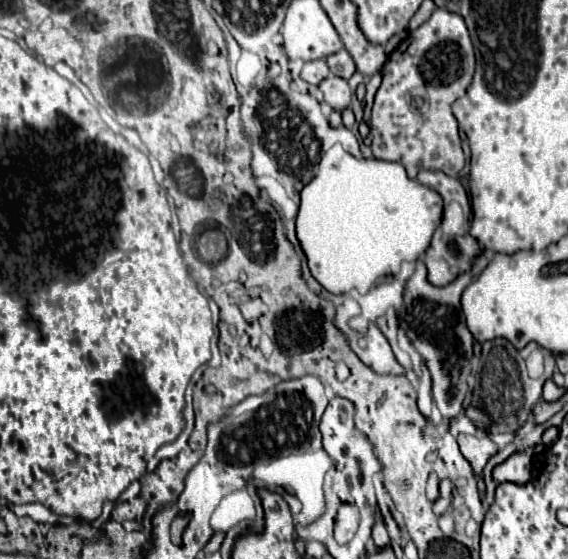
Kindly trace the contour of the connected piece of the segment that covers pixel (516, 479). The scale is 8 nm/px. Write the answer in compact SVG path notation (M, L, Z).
M515 453L505 463L493 469L493 477L499 483L517 483L523 485L531 477L531 457L527 453Z

